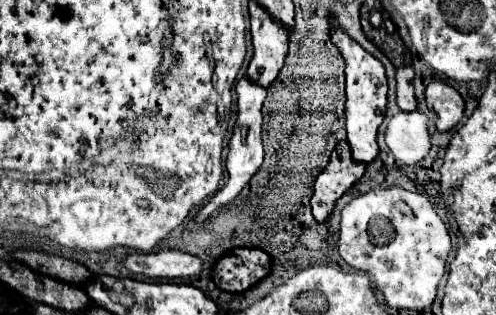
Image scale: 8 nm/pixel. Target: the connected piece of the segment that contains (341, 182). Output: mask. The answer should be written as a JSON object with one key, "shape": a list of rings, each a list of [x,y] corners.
{"shape":[[[342,141],[332,157],[330,163],[326,165],[326,169],[316,177],[314,183],[314,195],[310,199],[312,203],[312,215],[318,223],[324,223],[330,219],[332,209],[336,205],[336,201],[354,187],[354,183],[364,175],[366,165],[352,161],[348,143]]]}

